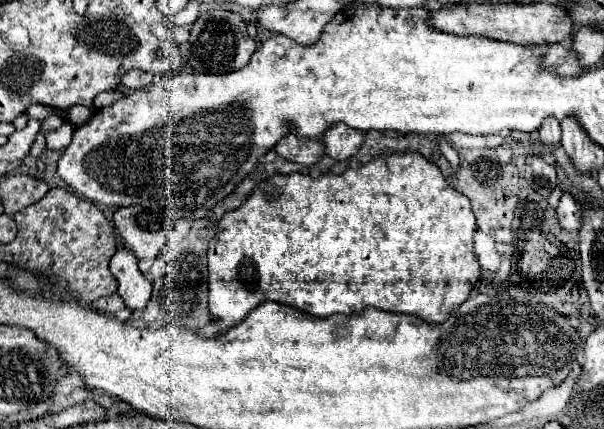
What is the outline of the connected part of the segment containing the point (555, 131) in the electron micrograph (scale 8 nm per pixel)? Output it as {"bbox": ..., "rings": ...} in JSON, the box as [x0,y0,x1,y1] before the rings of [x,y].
{"bbox":[539,120,561,146],"rings":[[[543,120],[539,128],[539,140],[547,146],[557,146],[561,140],[561,126],[557,120]]]}

